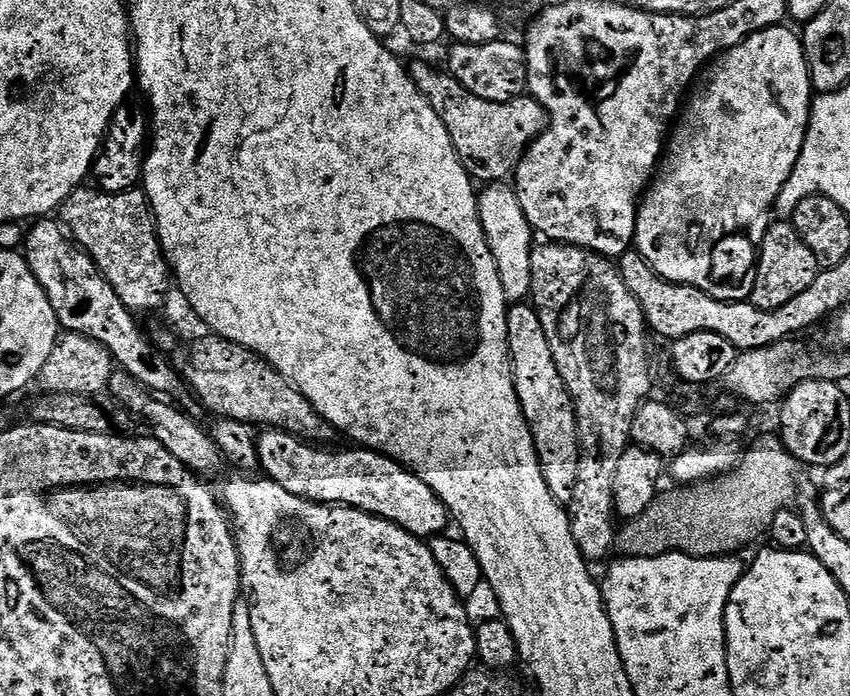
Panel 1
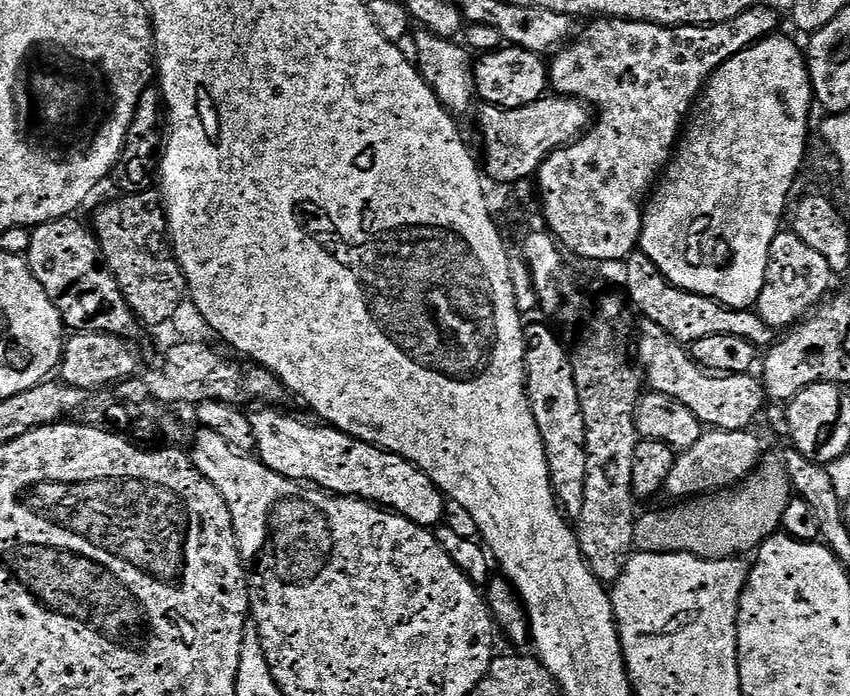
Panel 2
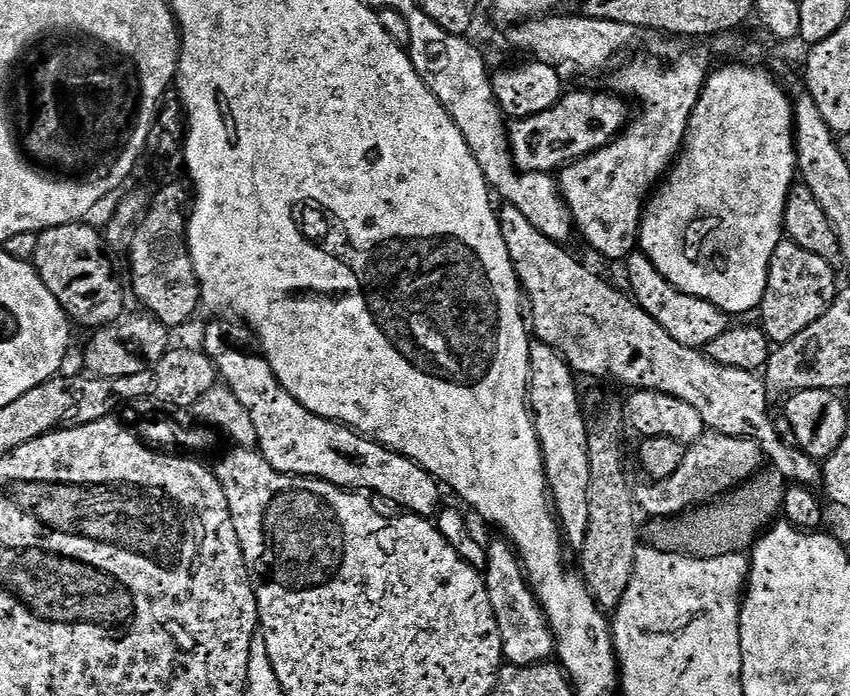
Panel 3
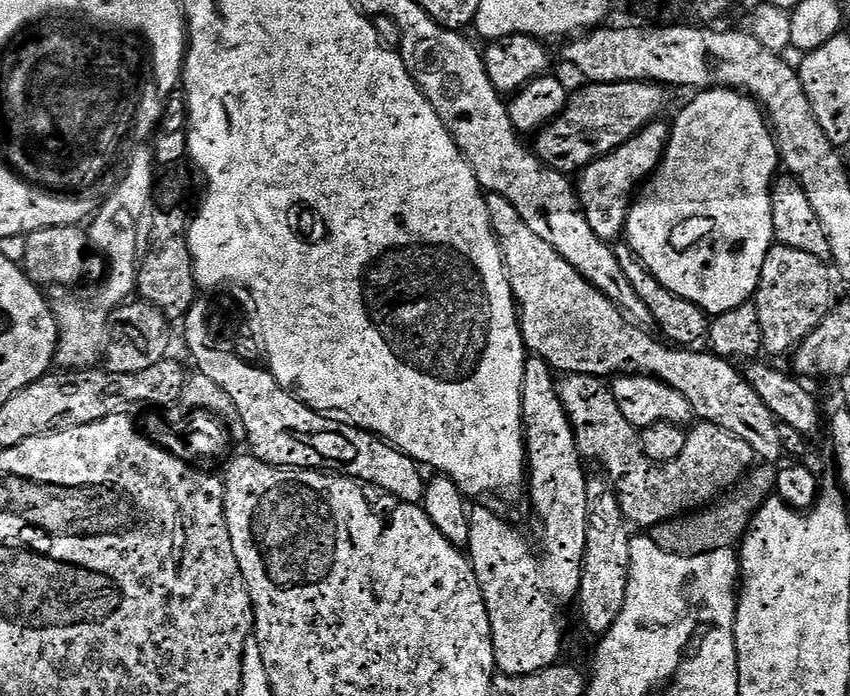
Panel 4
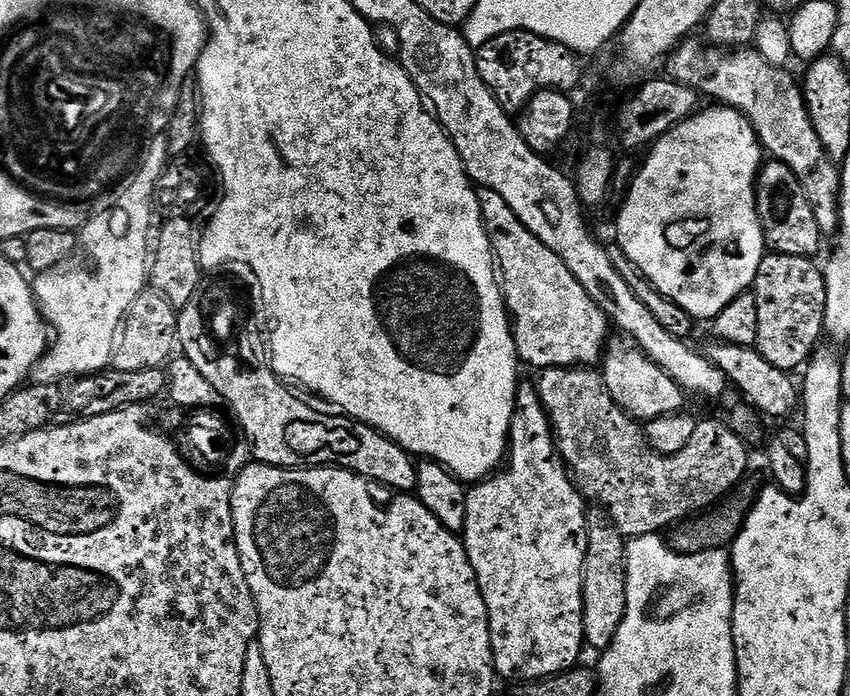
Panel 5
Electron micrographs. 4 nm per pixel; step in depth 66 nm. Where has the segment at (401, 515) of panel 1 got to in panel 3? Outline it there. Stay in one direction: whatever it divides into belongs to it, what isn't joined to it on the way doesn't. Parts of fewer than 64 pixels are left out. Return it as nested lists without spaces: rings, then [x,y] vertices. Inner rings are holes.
[[[218,329],[205,330],[202,350],[212,359],[219,379],[232,391],[234,398],[248,408],[250,422],[256,431],[258,451],[274,471],[291,476],[311,476],[314,480],[325,480],[349,490],[363,490],[373,497],[393,500],[400,507],[397,509],[413,516],[432,518],[437,515],[442,504],[442,488],[422,466],[383,448],[376,440],[369,440],[334,420],[306,410],[280,385],[263,355],[247,356],[231,348],[220,337]]]

